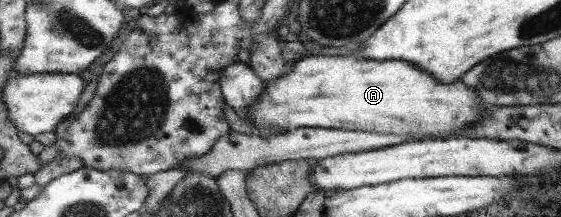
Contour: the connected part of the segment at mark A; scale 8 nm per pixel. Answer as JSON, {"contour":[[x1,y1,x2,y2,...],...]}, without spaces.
{"contour":[[310,54,294,63,288,73,263,83,261,94,247,108,246,123,254,127,254,132,269,127,281,127,286,131,312,127,397,135,413,131,415,135,425,133,428,137,465,127,483,116,485,107,479,107,475,93,465,85,441,85,433,75,408,62]]}

